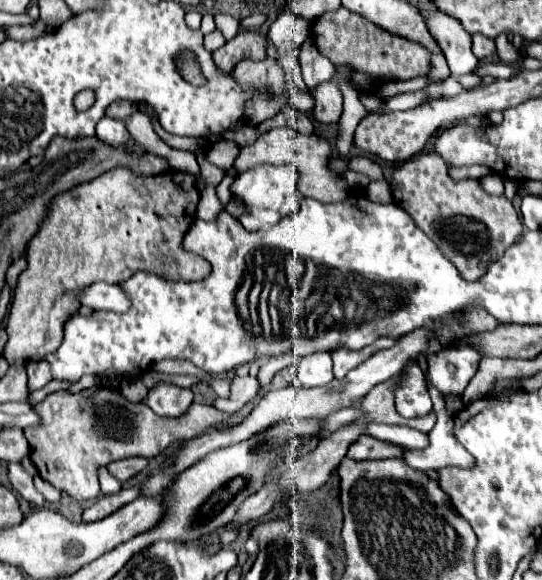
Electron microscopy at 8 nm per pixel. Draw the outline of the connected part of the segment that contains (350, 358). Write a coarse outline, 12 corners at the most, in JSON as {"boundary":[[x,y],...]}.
{"boundary":[[379,338],[379,344],[369,344],[361,350],[335,348],[333,374],[345,374],[373,356],[387,349],[395,339]]}

